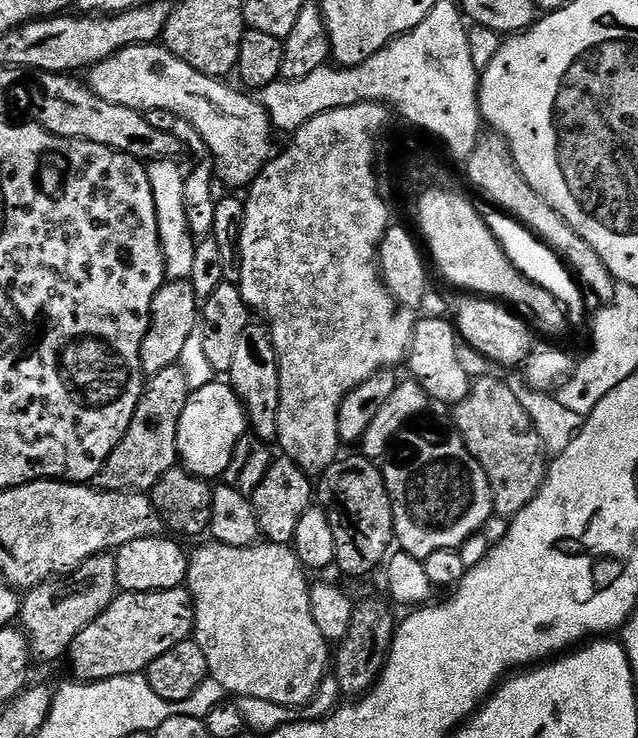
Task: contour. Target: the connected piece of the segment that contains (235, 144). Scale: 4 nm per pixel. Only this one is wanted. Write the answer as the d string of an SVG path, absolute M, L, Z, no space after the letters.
M163 43L132 45L118 50L112 57L98 62L90 69L86 83L94 94L98 94L98 98L112 102L114 106L124 106L145 114L153 114L152 112L156 111L169 112L172 118L184 120L190 126L194 126L194 130L202 134L202 142L206 142L208 147L208 156L215 164L215 179L219 183L221 180L222 183L229 184L232 187L229 189L247 189L256 181L256 175L268 165L274 155L272 149L274 129L264 105L235 92L223 79L213 78L194 70L194 66L179 60L169 48L164 47Z

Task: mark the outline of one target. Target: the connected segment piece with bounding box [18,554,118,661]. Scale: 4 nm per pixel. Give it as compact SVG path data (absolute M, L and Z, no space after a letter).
M112 554L92 556L67 578L56 578L37 588L27 589L20 605L19 627L28 637L33 657L40 660L61 660L67 657L74 638L94 622L116 599L116 557Z

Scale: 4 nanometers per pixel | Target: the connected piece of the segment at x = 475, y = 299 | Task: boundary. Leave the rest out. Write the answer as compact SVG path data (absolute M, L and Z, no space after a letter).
M479 294L456 295L460 296L450 300L450 316L455 323L459 339L465 345L484 355L496 366L500 364L520 366L532 356L534 352L532 332L528 329L529 321L523 315L517 314L511 307L495 299L485 298Z

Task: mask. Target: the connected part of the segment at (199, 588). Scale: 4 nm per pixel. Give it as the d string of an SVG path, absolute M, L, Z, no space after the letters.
M207 542L195 553L191 553L188 562L188 578L186 587L192 595L192 605L196 615L194 639L198 646L202 646L202 654L206 654L206 666L211 679L224 688L225 693L232 698L260 698L262 702L274 702L278 706L287 708L303 708L314 698L316 691L324 677L330 672L330 641L322 638L322 630L314 623L314 614L310 614L310 580L307 580L305 569L302 567L296 553L286 544L270 544L257 542L249 548L240 546L226 546L215 542Z

